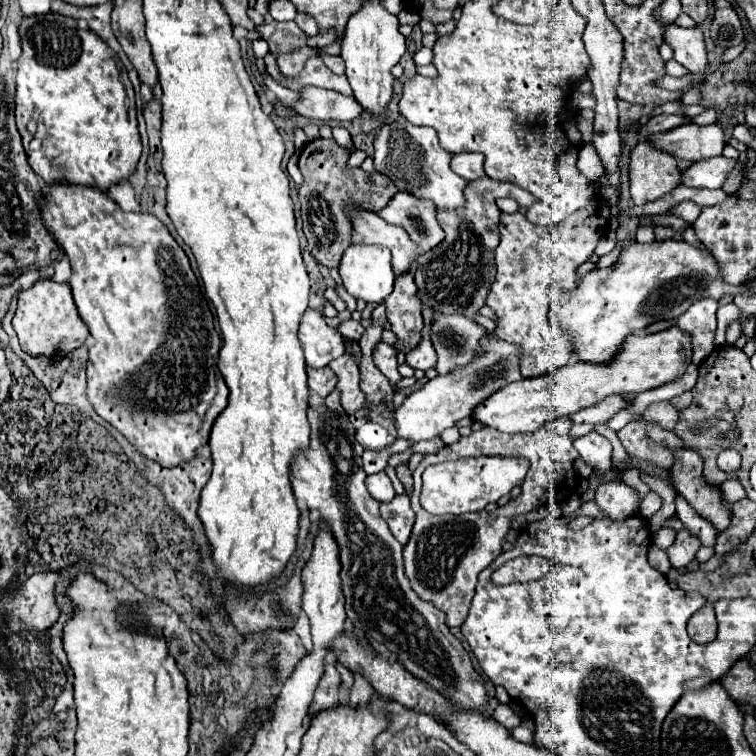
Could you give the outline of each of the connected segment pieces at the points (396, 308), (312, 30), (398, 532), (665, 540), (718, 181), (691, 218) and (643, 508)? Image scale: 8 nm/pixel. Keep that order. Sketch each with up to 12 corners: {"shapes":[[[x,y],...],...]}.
{"shapes":[[[412,274],[398,276],[384,300],[396,350],[422,340],[422,306]],[[297,13],[295,22],[311,37],[318,33],[315,19]],[[406,492],[380,506],[394,538],[406,544],[412,534],[414,510]],[[664,526],[656,532],[654,544],[666,548],[674,542],[676,530]],[[716,156],[684,170],[692,188],[722,188],[738,160]],[[692,200],[676,204],[670,214],[695,222],[701,207]],[[656,492],[642,500],[640,514],[650,518],[662,506]]]}

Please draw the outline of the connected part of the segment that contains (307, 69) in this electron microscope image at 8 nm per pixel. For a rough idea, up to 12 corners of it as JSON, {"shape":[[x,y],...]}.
{"shape":[[310,58],[288,88],[306,84],[352,94],[346,76],[326,68],[322,58]]}

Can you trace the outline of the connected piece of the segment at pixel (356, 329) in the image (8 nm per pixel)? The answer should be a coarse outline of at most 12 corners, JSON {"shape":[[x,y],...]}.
{"shape":[[344,320],[338,332],[344,338],[360,340],[364,328],[360,322]]}

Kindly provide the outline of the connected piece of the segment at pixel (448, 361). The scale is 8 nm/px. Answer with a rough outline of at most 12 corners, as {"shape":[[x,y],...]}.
{"shape":[[434,316],[432,336],[446,374],[478,352],[486,330],[462,316]]}

